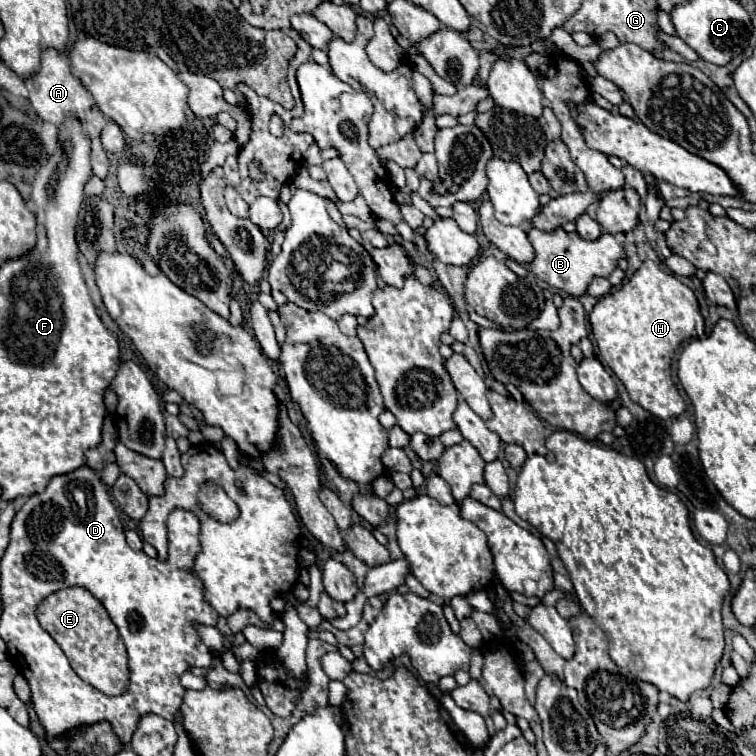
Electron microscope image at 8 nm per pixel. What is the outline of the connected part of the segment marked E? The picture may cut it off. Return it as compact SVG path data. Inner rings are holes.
M68 586L46 596L36 616L40 626L56 640L64 650L74 672L90 686L106 696L120 696L129 685L128 657L118 628L110 620L106 608L86 588Z

